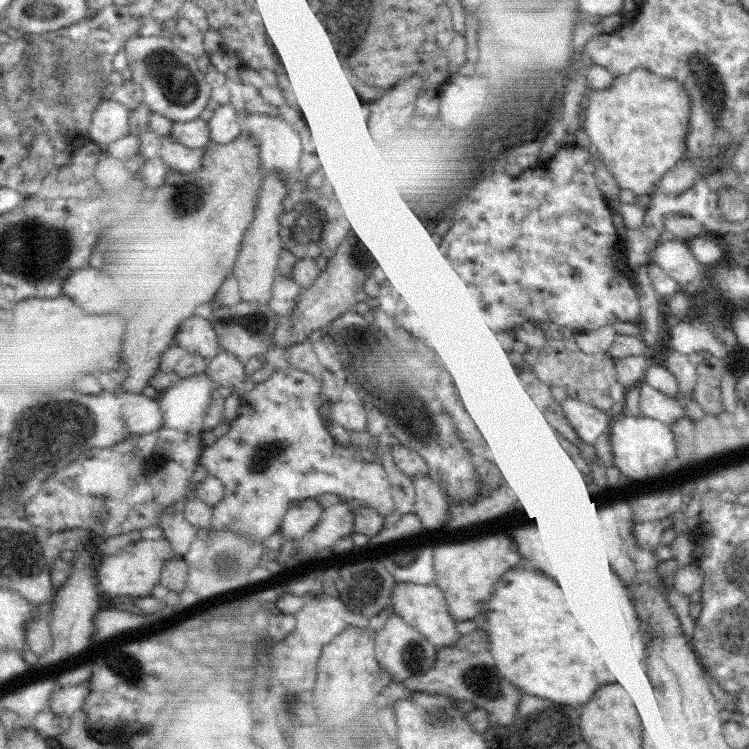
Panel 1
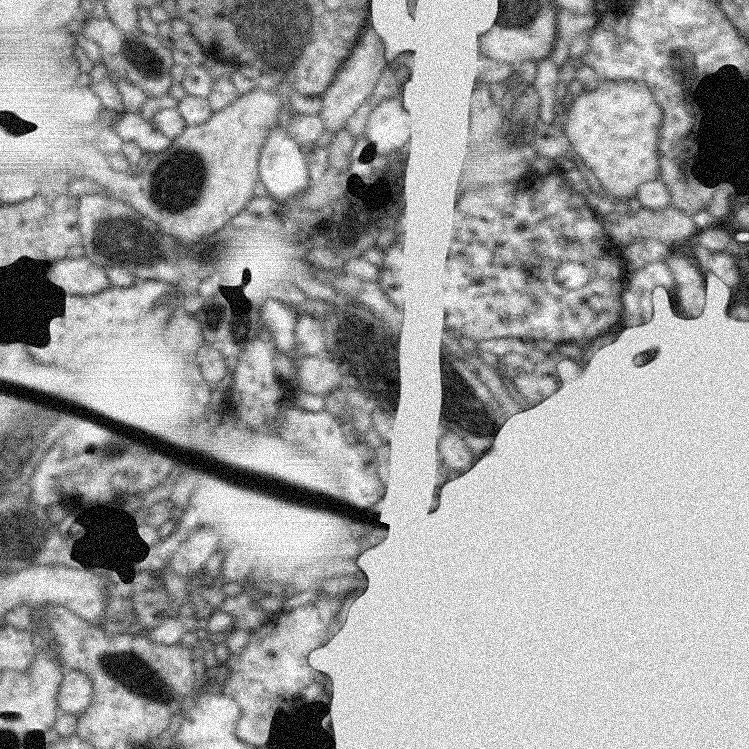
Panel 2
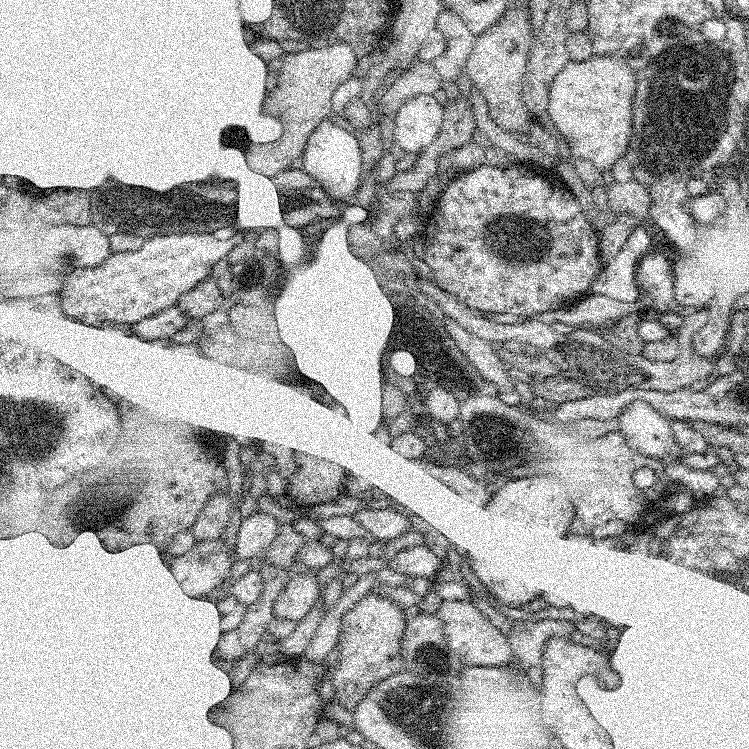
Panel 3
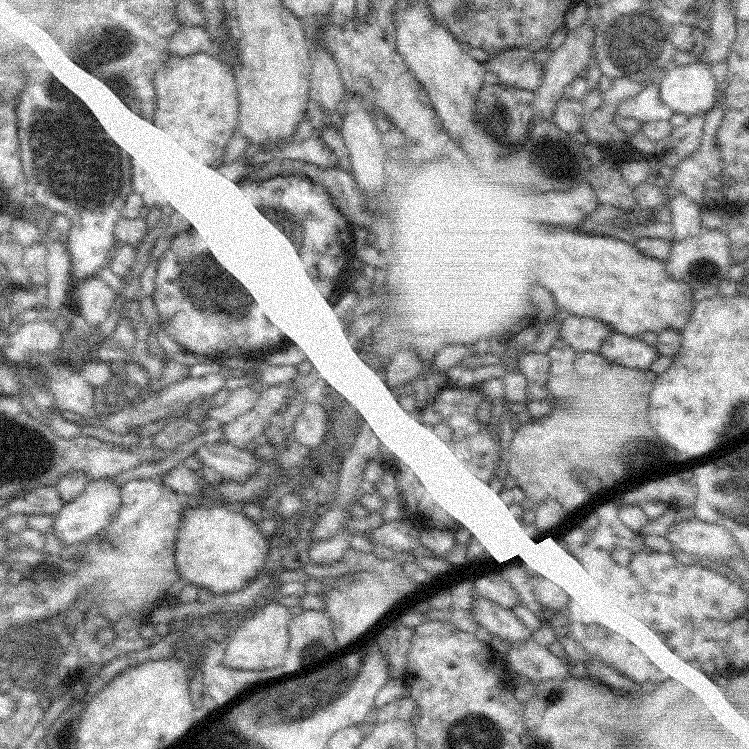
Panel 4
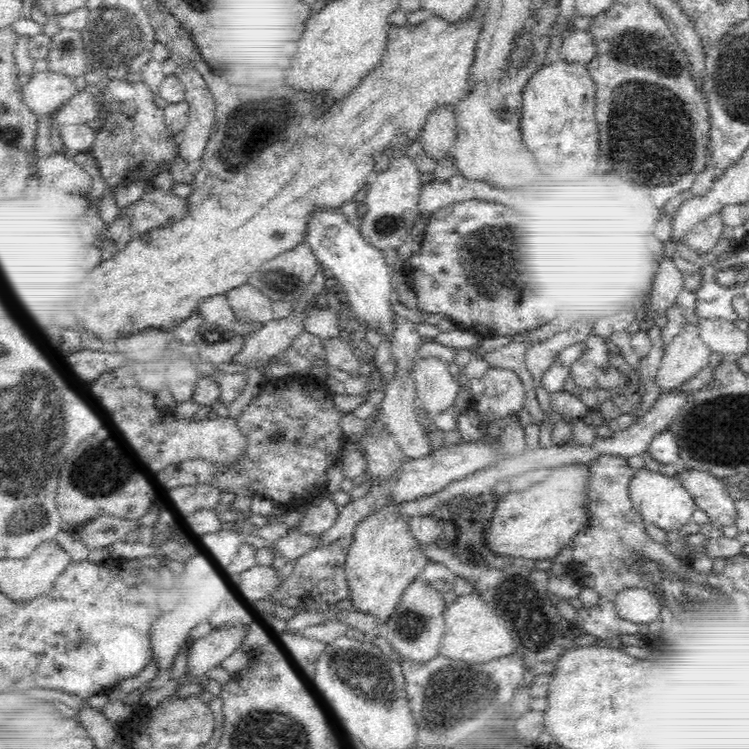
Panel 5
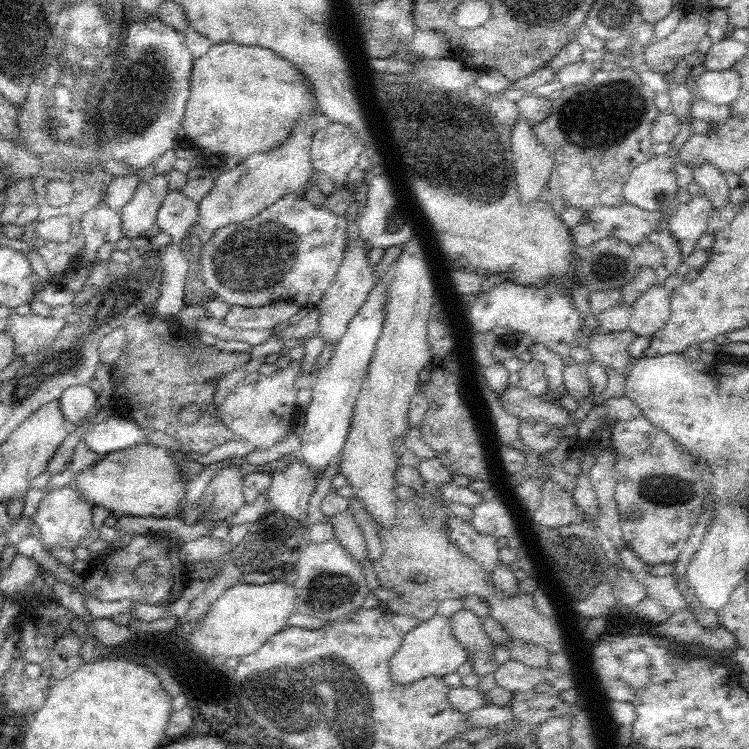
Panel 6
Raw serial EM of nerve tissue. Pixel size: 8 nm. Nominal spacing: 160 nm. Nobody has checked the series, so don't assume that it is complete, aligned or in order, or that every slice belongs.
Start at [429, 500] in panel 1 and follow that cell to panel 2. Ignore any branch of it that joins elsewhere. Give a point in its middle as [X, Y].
[453, 448]

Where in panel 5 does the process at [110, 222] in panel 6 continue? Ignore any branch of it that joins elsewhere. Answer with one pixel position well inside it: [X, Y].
[738, 184]

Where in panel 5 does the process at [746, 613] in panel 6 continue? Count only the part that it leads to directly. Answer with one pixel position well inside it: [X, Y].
[23, 580]

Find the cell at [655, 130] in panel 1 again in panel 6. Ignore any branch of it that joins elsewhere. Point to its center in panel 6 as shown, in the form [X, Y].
[244, 102]

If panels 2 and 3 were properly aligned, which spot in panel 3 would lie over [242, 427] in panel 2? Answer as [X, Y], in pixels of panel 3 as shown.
[281, 375]

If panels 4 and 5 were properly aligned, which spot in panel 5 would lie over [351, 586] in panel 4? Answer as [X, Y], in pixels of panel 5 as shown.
[384, 570]

